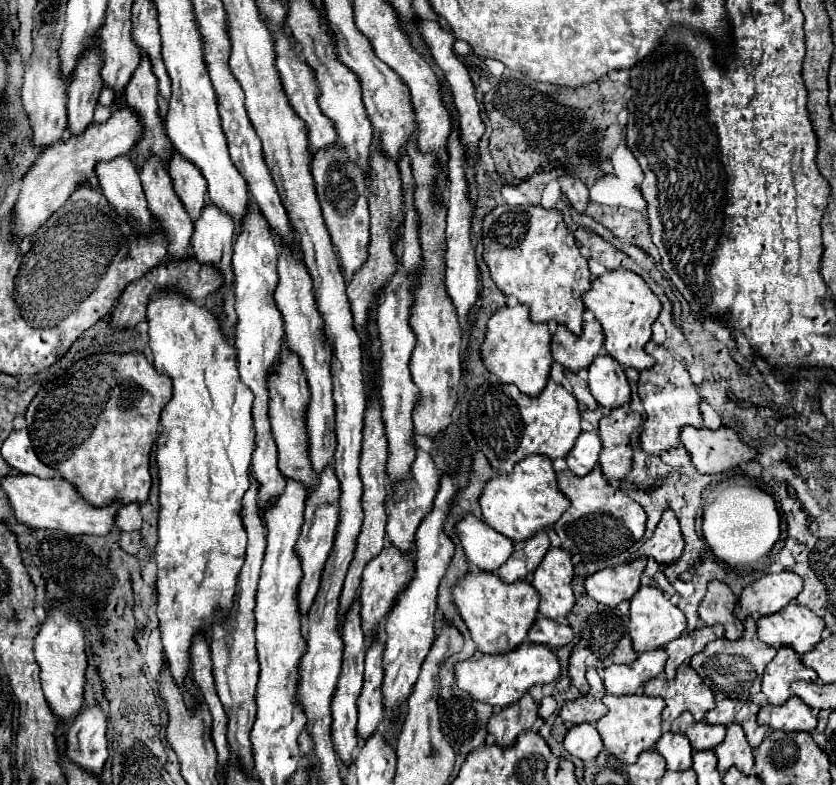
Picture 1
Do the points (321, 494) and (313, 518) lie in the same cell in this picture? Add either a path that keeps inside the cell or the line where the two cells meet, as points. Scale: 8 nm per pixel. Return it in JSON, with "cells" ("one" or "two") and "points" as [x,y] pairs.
{"cells":"one","points":[[310,511],[311,518]]}

